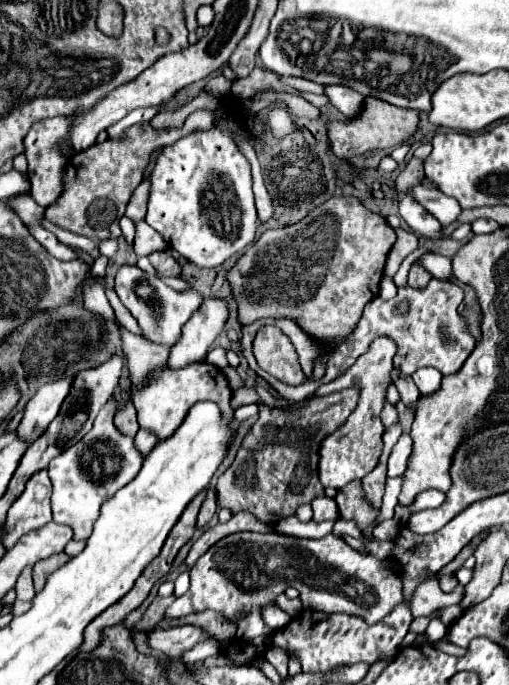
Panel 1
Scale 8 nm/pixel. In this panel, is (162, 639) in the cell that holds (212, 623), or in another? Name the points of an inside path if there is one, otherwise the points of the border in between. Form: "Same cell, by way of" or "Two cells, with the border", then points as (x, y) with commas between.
Two cells, with the border (154, 629), (169, 629), (182, 625), (195, 625), (201, 628), (201, 630), (204, 630), (210, 636), (210, 639)

